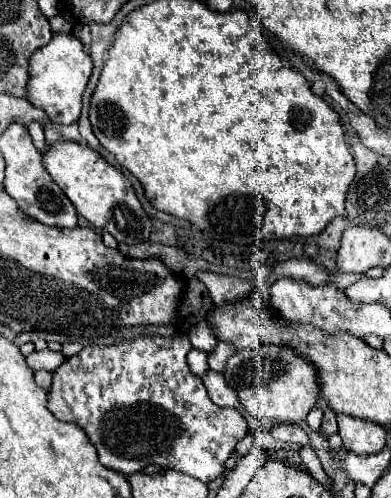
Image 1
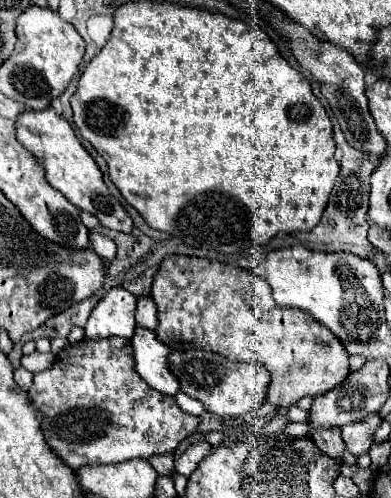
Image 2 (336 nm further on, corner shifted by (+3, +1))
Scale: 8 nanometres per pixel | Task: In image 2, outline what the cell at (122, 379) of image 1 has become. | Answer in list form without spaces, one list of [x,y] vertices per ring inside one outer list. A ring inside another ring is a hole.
[[[101,338],[101,340],[81,340],[69,344],[57,354],[53,366],[45,372],[37,372],[33,386],[29,388],[29,398],[41,412],[41,430],[47,444],[73,468],[79,470],[87,464],[109,464],[127,462],[133,458],[149,460],[151,456],[161,456],[173,452],[179,442],[199,430],[199,416],[183,412],[173,396],[159,394],[151,386],[141,382],[137,370],[133,370],[133,346],[131,338]]]

